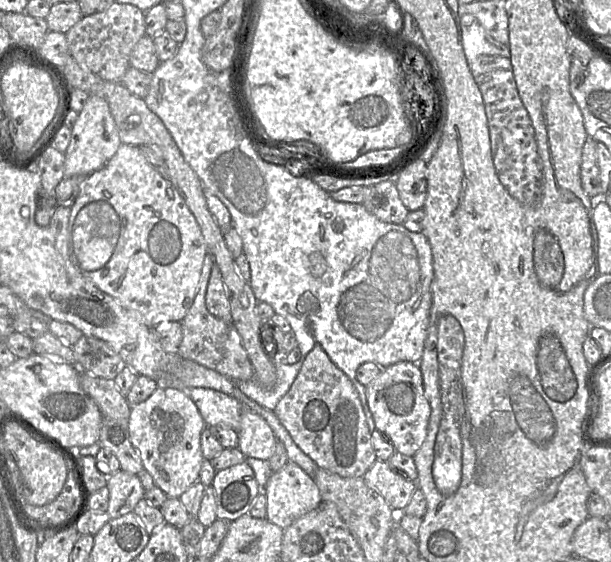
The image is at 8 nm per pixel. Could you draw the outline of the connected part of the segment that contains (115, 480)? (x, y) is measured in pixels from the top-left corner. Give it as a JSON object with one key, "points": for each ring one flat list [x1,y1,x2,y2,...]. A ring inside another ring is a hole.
{"points":[[119,470,107,478,109,490,107,514,111,519,133,512,136,504,144,498,145,490,137,475]]}

